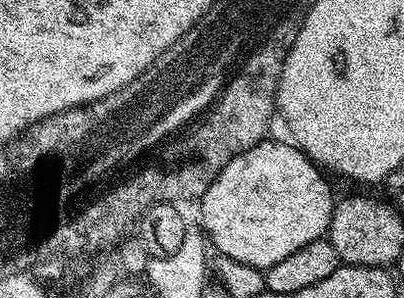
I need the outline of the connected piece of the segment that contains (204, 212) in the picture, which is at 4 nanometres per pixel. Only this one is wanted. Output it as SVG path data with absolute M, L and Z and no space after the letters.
M272 137L265 138L244 154L232 156L206 189L198 203L199 222L211 246L216 246L221 256L242 261L251 267L267 269L290 257L290 253L298 253L302 245L310 245L310 241L321 238L327 232L334 206L332 191L320 176L321 168L303 151L291 150L288 151L284 143L275 143Z

